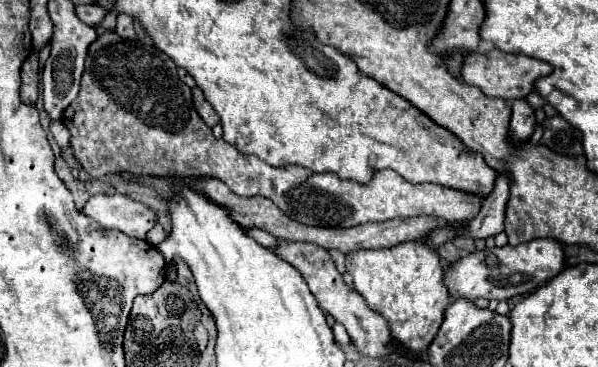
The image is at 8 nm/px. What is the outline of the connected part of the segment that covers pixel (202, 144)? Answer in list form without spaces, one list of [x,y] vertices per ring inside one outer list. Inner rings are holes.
[[[135,23],[137,39],[125,41],[117,33],[103,33],[97,41],[89,47],[89,57],[85,61],[85,73],[81,79],[81,91],[77,99],[65,109],[63,123],[71,133],[71,149],[77,163],[91,175],[91,177],[105,177],[105,175],[119,175],[131,173],[135,177],[217,177],[221,179],[231,191],[243,197],[261,195],[273,201],[285,215],[305,225],[317,227],[357,227],[361,223],[371,221],[389,221],[389,219],[407,219],[407,217],[433,217],[441,221],[471,221],[477,217],[481,207],[479,195],[469,195],[465,191],[457,191],[451,187],[441,185],[411,185],[395,171],[375,171],[373,179],[367,185],[355,181],[343,181],[333,173],[315,173],[305,167],[285,167],[275,169],[269,167],[265,161],[257,159],[255,155],[241,155],[233,145],[225,143],[223,139],[215,139],[213,131],[195,111],[191,101],[191,89],[179,79],[177,65],[169,59],[163,51],[159,51],[153,39],[145,33],[145,29]]]

